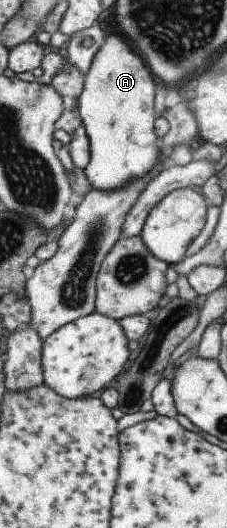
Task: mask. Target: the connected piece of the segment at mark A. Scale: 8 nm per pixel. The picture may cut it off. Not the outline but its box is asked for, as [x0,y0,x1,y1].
[78,33,160,190]

